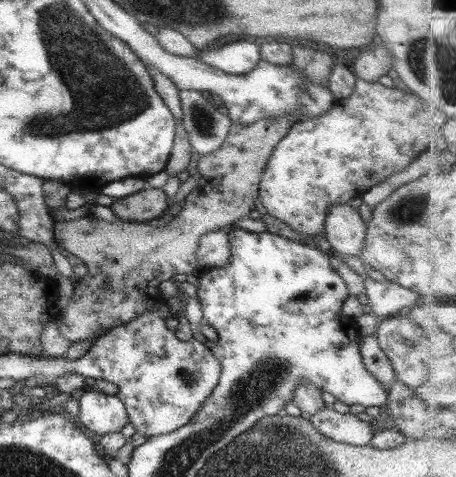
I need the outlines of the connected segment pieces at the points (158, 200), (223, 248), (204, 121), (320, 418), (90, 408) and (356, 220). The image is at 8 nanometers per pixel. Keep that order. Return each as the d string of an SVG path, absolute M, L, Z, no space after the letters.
M145 187L129 196L113 199L108 207L121 221L145 223L165 213L167 200L162 189Z
M233 223L199 237L196 259L201 270L208 271L223 266L229 260L227 233L233 230L232 225Z
M178 90L184 126L189 144L197 156L207 155L222 146L232 122L220 105L209 101L204 92Z
M322 408L310 415L312 427L325 438L351 446L368 445L373 438L369 422L360 421L349 412L339 413L333 408Z
M97 390L84 391L78 400L79 421L96 436L121 430L128 423L124 404L115 396Z
M347 201L328 204L321 243L329 250L358 256L365 231L366 223Z

